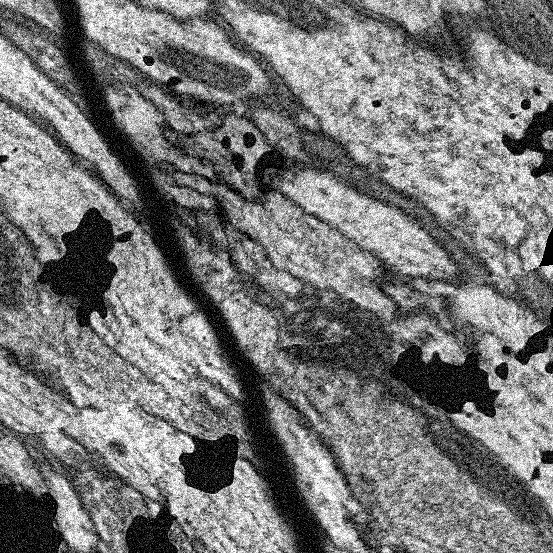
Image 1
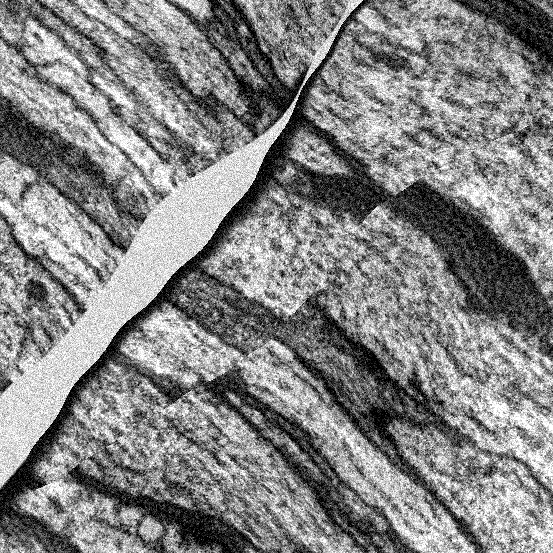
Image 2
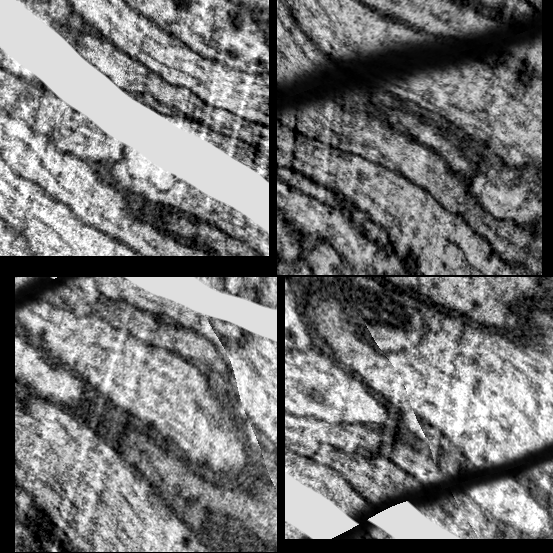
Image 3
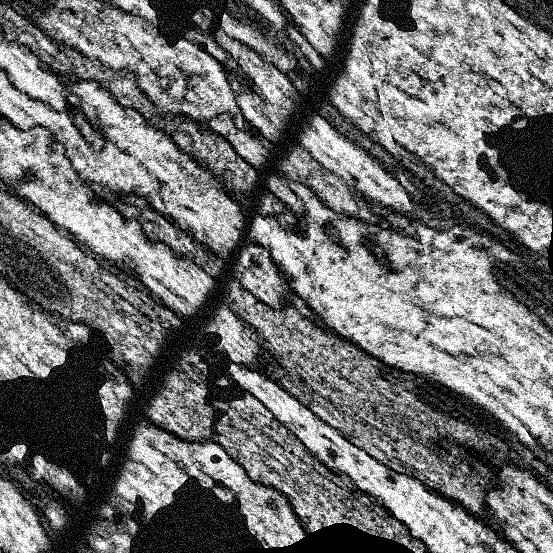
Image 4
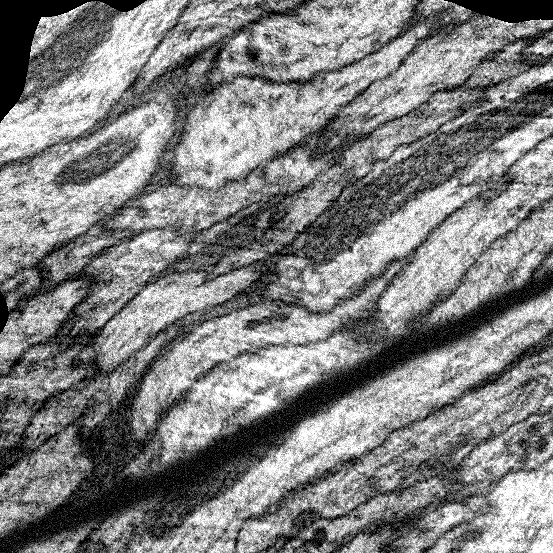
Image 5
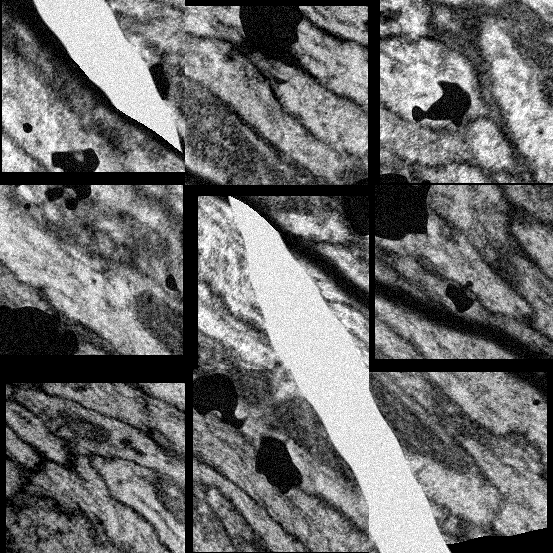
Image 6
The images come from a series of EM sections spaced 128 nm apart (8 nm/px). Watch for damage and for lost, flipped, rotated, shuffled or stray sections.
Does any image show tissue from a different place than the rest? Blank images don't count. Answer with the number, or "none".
none

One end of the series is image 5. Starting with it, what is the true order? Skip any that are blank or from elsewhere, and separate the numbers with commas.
5, 6, 3, 1, 4, 2

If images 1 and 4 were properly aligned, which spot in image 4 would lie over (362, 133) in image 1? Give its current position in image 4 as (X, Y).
(374, 112)

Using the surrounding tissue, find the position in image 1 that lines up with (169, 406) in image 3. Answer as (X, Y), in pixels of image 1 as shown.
(361, 365)

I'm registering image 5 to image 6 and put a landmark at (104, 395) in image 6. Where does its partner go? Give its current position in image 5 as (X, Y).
(506, 397)

